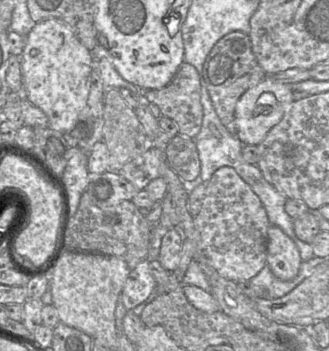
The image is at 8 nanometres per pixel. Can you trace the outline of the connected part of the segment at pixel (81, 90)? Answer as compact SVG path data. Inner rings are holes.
M48 18L37 22L25 37L20 56L23 96L47 115L49 128L69 134L76 126L89 96L92 61L93 54L62 20Z

